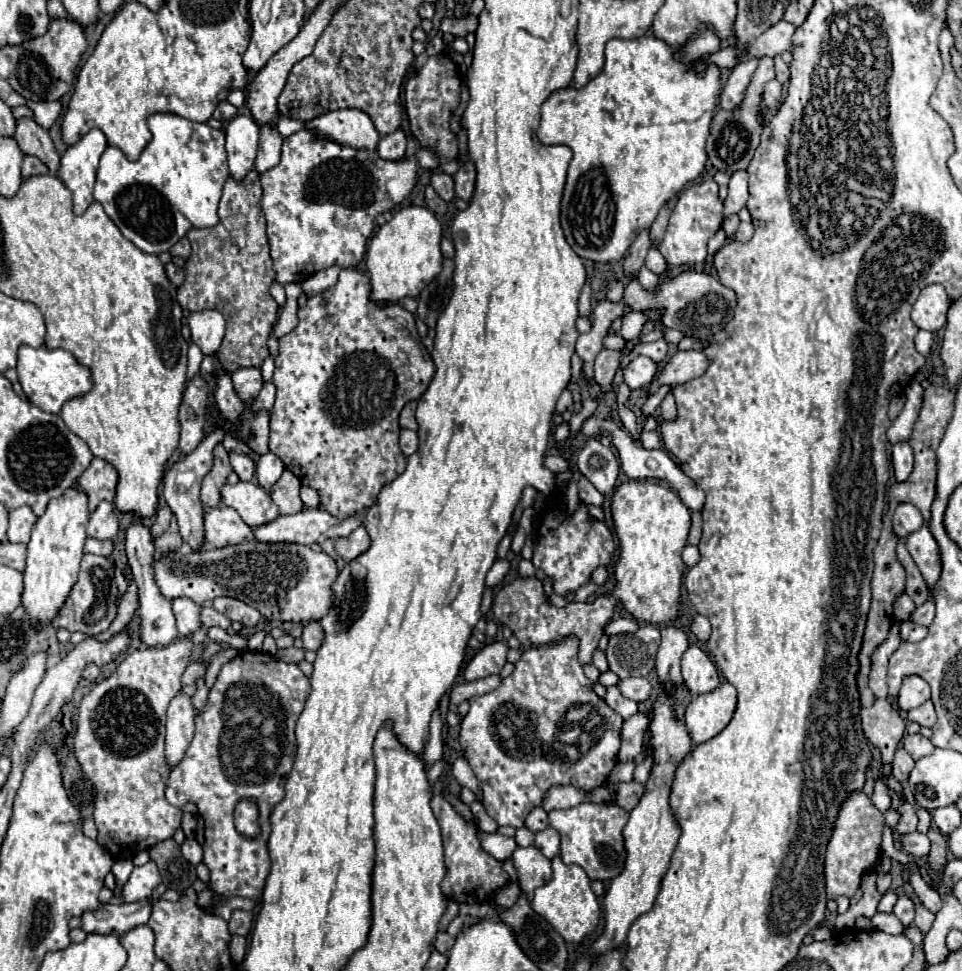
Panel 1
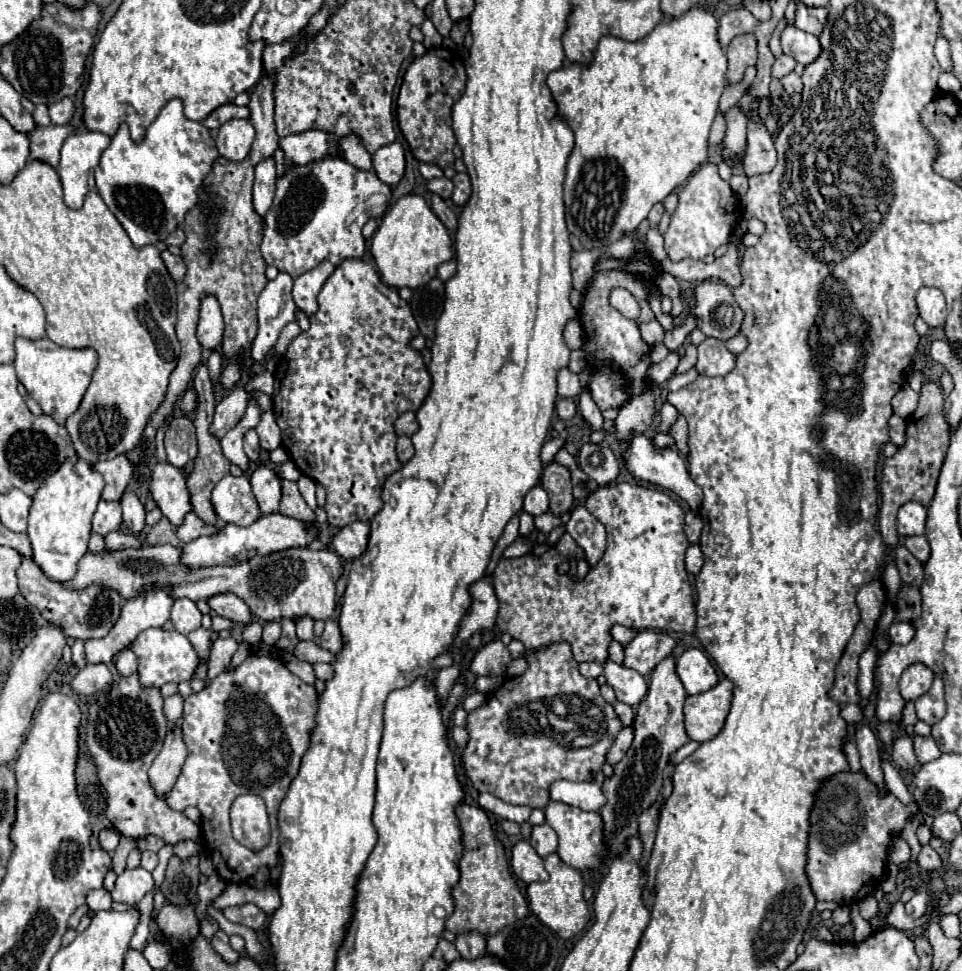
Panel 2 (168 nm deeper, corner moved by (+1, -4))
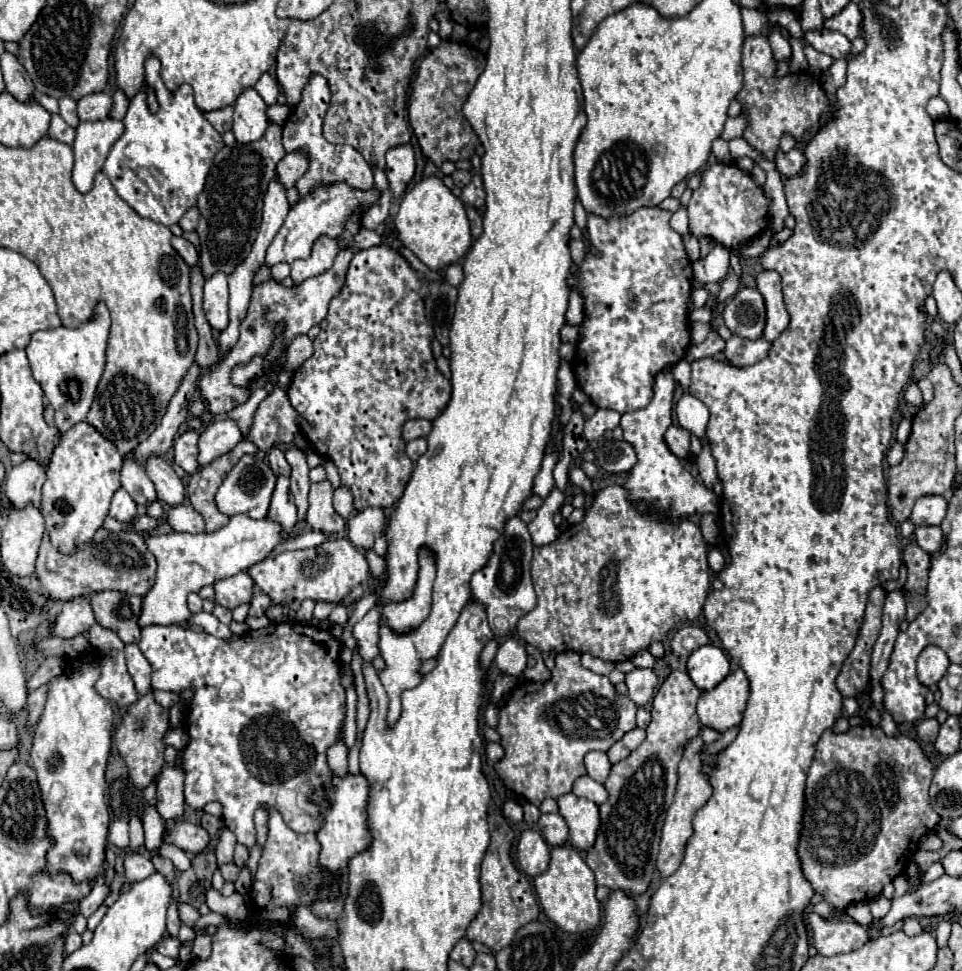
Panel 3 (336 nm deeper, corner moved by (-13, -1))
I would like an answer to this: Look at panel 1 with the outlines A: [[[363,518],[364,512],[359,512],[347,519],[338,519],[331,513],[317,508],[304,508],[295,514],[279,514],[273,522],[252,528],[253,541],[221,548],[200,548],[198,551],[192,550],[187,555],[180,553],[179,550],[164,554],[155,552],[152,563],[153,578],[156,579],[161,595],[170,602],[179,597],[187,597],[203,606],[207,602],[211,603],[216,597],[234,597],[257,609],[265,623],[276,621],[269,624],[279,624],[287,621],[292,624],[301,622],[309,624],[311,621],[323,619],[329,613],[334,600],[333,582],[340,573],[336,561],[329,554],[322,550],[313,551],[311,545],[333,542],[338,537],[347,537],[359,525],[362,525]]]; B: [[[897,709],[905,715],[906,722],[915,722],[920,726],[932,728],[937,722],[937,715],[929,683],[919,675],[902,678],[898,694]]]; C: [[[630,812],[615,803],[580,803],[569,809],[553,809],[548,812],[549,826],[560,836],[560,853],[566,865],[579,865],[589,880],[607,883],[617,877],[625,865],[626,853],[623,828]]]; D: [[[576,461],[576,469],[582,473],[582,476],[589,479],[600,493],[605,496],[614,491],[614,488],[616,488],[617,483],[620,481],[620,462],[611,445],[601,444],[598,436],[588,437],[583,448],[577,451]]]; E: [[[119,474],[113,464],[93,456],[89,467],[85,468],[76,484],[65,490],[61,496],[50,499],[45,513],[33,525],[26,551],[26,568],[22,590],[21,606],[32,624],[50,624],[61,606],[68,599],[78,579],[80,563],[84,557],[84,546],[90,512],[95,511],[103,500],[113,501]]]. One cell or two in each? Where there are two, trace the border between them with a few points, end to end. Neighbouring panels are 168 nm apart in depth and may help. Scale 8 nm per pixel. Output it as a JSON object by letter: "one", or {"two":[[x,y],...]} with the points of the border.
{"A":{"two":[[253,540],[261,542],[295,542],[310,546]]},"B":{"two":[[931,698],[918,706],[914,706],[904,714]]},"C":"one","D":"one","E":{"two":[[76,484],[87,494],[89,512]]}}

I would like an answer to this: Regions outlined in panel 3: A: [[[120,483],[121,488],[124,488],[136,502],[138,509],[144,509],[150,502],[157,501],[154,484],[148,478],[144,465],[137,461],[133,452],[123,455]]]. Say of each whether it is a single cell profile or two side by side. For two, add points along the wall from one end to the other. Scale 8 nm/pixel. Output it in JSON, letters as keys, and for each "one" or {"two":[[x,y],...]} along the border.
{"A":"one"}

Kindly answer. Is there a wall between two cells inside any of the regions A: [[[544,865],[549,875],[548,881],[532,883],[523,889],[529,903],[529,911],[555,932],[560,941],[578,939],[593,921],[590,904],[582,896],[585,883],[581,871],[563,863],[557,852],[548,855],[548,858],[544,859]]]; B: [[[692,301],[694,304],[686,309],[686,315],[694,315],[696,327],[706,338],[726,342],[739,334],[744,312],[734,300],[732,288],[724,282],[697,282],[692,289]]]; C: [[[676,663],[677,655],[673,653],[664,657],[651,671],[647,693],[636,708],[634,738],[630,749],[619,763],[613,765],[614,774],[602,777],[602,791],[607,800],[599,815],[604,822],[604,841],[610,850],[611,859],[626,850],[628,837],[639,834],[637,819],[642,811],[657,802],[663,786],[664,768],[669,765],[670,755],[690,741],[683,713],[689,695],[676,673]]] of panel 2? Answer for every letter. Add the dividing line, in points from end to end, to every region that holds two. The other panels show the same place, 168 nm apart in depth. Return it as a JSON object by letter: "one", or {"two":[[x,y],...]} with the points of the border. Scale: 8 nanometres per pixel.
{"A":"one","B":"one","C":"one"}

